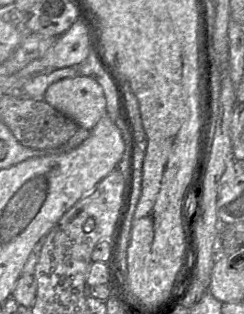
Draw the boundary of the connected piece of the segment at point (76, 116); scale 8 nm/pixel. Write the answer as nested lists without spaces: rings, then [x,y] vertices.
[[[77,75],[52,83],[44,94],[44,101],[87,130],[108,115],[103,88],[87,76]]]

